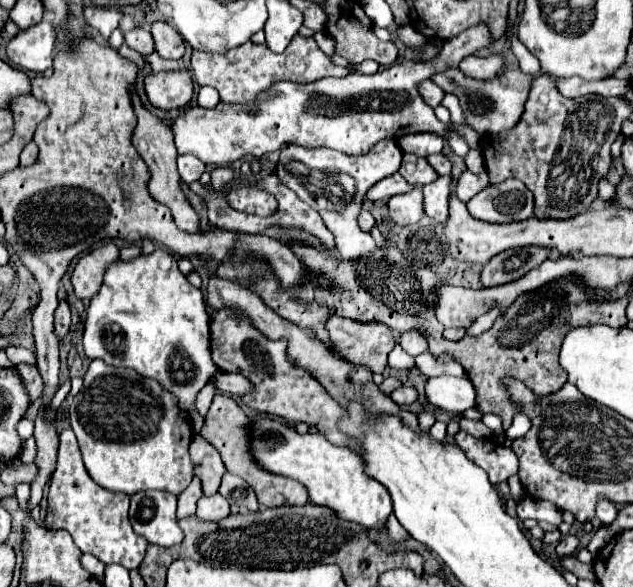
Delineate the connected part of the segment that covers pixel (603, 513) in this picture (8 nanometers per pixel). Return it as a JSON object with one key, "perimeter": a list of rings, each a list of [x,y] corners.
{"perimeter":[[[599,498],[597,503],[597,518],[601,520],[601,524],[611,524],[617,518],[615,503],[607,498]]]}

